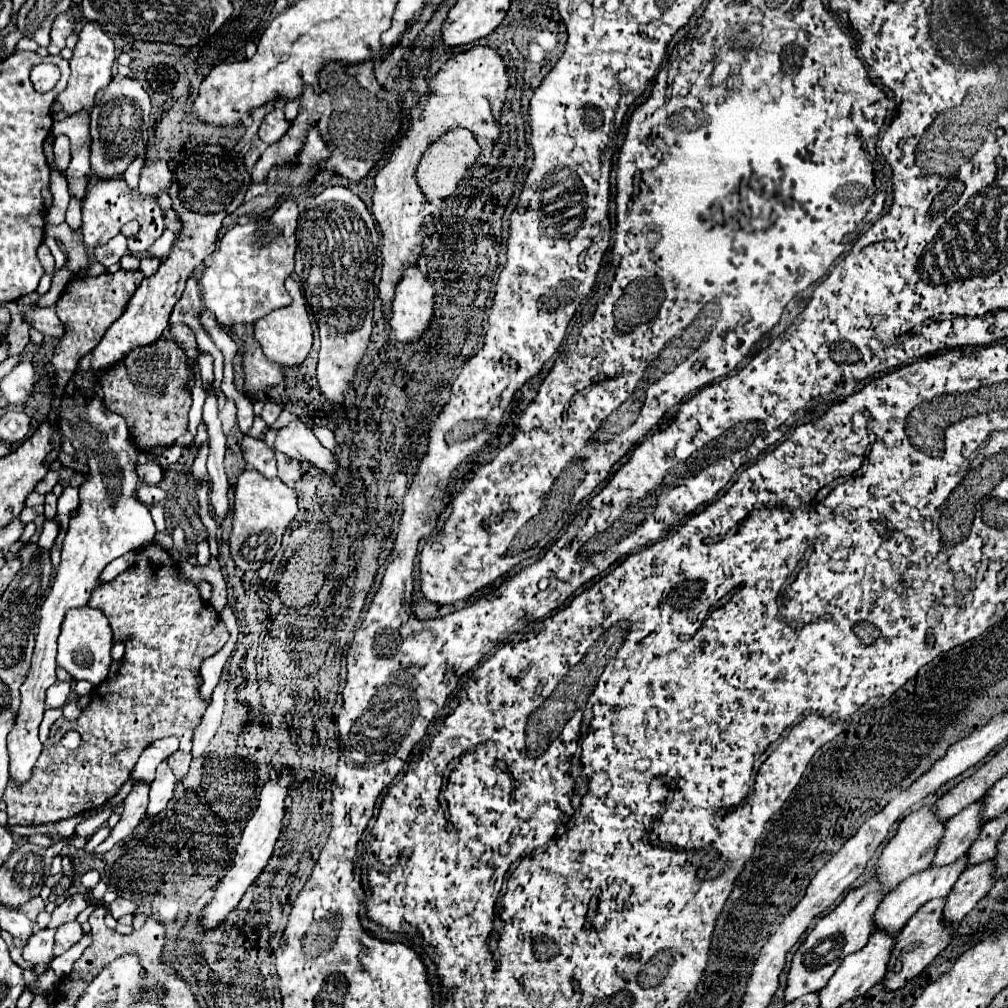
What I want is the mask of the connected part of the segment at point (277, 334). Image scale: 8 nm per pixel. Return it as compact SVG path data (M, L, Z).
M293 278L285 280L285 288L291 294L293 302L285 308L273 310L271 314L259 318L253 326L255 326L255 338L261 344L263 354L271 360L277 362L281 366L297 366L301 364L313 344L313 330L311 330L311 322L309 322L309 312L307 312L307 304L305 304L305 296L301 292L301 288L297 286L297 282Z

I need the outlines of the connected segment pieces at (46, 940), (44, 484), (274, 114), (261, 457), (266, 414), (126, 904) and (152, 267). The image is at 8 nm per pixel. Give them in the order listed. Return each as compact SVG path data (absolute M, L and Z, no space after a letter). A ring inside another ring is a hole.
M45 928L45 930L37 930L31 934L31 938L27 940L27 946L23 948L23 958L33 962L35 966L41 962L49 962L51 952L53 952L53 936L55 930Z
M51 470L37 486L35 486L35 492L39 492L41 496L45 496L47 492L51 492L53 490L53 486L57 484L57 472L55 470Z
M271 110L269 114L265 114L265 118L259 126L259 138L265 144L275 144L287 132L287 128L289 128L289 122L285 120L283 112L281 110Z
M245 436L243 442L241 442L241 452L243 452L243 460L251 468L255 468L259 474L263 474L265 478L275 478L277 476L273 450L267 448L261 438Z
M267 402L265 406L263 406L263 412L261 412L261 418L267 422L267 426L271 426L277 418L279 418L279 414L281 414L281 406L279 404L273 404L273 402Z
M117 898L109 904L109 912L113 918L121 918L123 914L135 914L135 904L125 898Z
M143 256L143 258L141 258L141 268L139 268L139 270L141 270L145 276L151 276L151 274L157 272L159 264L161 264L161 260L157 260L157 258L149 258L149 256Z

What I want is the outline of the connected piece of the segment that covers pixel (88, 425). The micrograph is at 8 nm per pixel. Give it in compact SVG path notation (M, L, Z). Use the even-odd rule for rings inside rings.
M49 376L49 386L59 398L57 402L57 418L59 432L63 442L73 442L75 446L85 450L89 472L85 474L83 484L79 486L79 508L69 520L69 528L63 540L61 566L55 576L53 588L49 590L45 602L41 604L41 618L37 630L37 644L33 652L33 662L27 680L21 686L21 706L15 716L15 726L7 736L9 756L11 756L11 776L17 782L25 782L31 778L31 770L41 754L39 742L39 724L43 720L45 710L45 692L51 684L55 684L55 654L57 654L57 638L61 630L61 622L71 608L81 608L87 604L91 592L99 586L97 578L111 561L124 553L153 542L155 524L149 514L149 508L143 506L135 498L135 490L139 486L139 478L135 472L139 452L129 444L129 432L125 420L119 414L109 412L103 406L103 394L95 388L95 394L87 394L85 390L73 390L71 394L57 390L57 380Z

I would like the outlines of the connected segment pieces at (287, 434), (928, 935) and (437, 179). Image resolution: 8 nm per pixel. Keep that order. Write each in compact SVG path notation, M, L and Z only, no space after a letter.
M293 420L291 424L277 430L275 450L299 462L309 460L331 474L337 470L337 458L319 444L315 434L301 420Z
M935 898L929 900L927 904L923 904L909 920L907 924L899 930L899 934L895 936L895 946L891 950L891 960L887 964L887 974L883 978L883 988L887 992L903 988L909 980L913 980L915 976L919 976L923 972L923 968L927 964L933 962L933 958L949 944L949 940L953 938L955 930L947 924L943 924L943 910L945 900L943 898Z
M455 128L455 130L449 130L443 138L437 138L423 152L423 158L419 160L419 166L415 172L417 184L419 184L421 192L425 194L425 198L427 200L443 200L443 198L451 196L457 190L457 184L467 174L467 170L475 164L477 156L479 156L479 144L475 142L475 138L469 130Z

